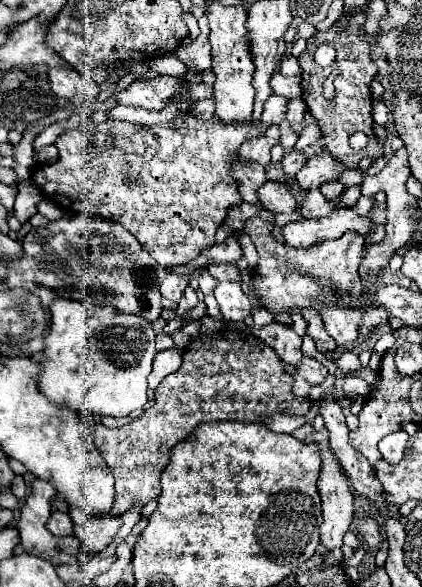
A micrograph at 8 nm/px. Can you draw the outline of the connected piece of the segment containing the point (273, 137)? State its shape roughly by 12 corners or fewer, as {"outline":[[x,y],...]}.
{"outline":[[269,126],[237,150],[241,162],[267,166],[269,150],[279,142],[279,128]]}

